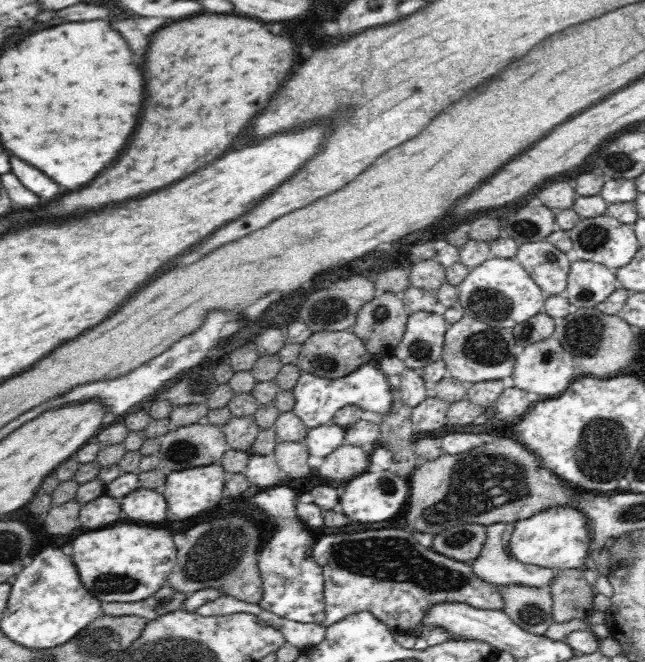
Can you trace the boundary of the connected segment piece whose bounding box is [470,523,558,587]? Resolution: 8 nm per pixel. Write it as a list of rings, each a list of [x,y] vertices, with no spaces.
[[[496,523],[486,527],[485,546],[478,558],[470,562],[474,575],[493,585],[523,584],[530,587],[548,587],[557,569],[524,564],[502,549],[502,533],[505,526]]]

